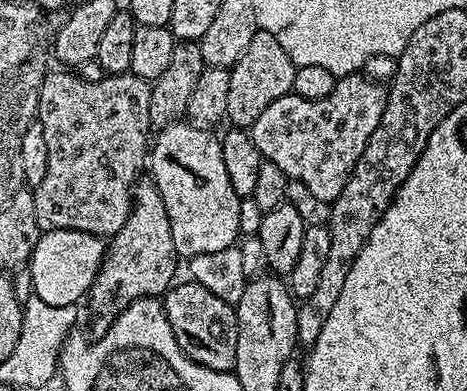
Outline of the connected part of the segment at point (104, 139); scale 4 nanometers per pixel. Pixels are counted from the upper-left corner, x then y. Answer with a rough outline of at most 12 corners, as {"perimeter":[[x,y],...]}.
{"perimeter":[[42,78],[43,232],[111,238],[148,160],[150,84]]}

